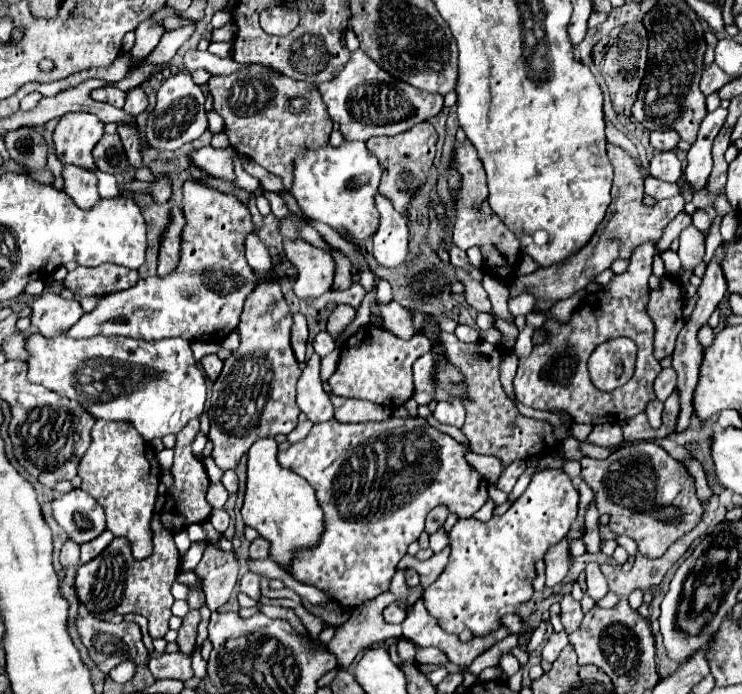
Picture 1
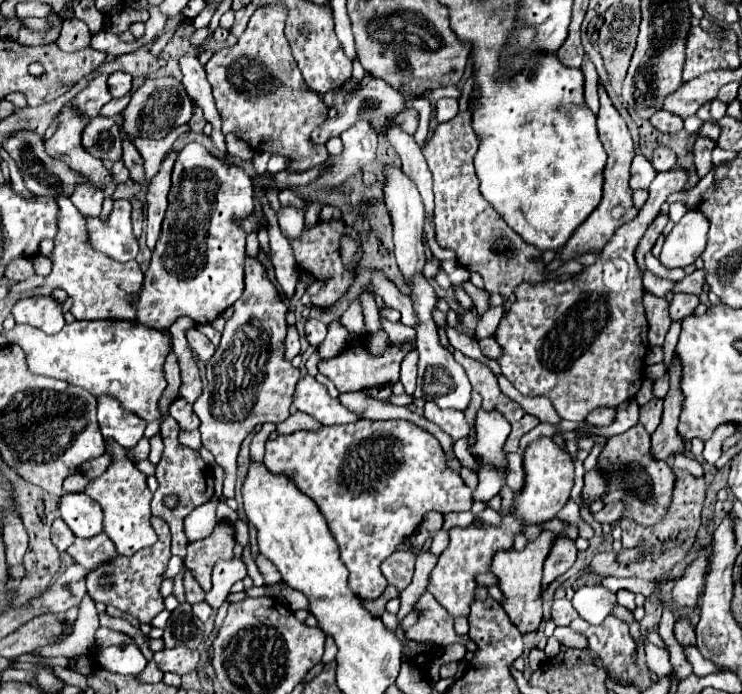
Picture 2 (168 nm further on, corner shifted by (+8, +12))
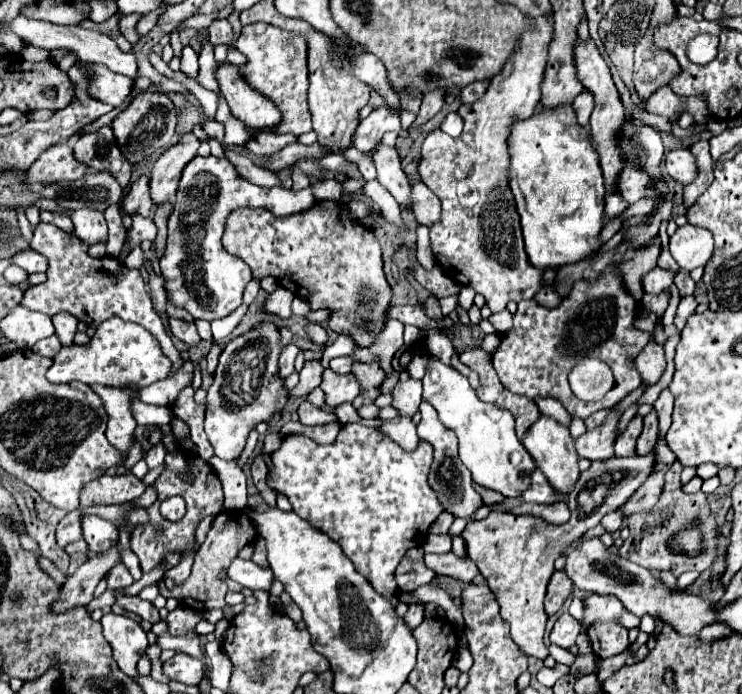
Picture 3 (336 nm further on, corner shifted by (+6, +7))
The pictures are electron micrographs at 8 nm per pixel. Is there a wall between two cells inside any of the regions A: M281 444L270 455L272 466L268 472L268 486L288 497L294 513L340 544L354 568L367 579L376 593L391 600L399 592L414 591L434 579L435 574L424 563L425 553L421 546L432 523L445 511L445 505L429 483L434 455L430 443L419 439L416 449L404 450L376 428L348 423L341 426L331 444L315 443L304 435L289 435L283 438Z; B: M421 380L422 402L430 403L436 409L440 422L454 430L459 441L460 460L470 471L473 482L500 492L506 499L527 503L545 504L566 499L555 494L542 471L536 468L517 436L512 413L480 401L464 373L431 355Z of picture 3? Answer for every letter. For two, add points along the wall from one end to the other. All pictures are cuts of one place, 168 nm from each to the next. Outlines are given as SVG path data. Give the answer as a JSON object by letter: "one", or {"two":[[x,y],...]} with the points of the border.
{"A":{"two":[[420,546],[415,545],[411,547],[401,557],[394,569],[393,576],[399,591]]},"B":{"two":[[535,468],[526,476],[527,485],[521,493],[520,499]]}}

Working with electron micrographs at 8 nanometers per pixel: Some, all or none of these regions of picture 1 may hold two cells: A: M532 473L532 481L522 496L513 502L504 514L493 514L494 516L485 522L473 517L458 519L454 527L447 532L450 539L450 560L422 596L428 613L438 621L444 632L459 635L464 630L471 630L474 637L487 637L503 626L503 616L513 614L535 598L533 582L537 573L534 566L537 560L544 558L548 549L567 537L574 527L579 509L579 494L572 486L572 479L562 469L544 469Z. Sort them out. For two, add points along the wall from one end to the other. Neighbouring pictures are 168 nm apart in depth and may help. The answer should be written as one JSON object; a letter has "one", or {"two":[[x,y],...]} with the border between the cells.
{"A":"one"}

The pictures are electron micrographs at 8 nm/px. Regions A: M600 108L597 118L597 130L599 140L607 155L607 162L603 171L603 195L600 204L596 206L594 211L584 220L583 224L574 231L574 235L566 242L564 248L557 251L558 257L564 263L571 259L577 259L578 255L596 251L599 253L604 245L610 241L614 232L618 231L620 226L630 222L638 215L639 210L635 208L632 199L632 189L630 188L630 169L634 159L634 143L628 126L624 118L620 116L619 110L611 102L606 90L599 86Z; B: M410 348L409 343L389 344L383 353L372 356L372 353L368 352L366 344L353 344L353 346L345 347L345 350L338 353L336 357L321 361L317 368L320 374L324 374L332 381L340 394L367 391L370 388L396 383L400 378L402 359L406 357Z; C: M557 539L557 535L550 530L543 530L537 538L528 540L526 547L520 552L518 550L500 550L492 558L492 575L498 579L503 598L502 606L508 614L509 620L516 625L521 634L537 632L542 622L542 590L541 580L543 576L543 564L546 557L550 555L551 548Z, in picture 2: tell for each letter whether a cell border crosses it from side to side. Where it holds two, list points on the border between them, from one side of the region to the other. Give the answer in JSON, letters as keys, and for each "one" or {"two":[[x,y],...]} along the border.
{"A":"one","B":"one","C":"one"}

